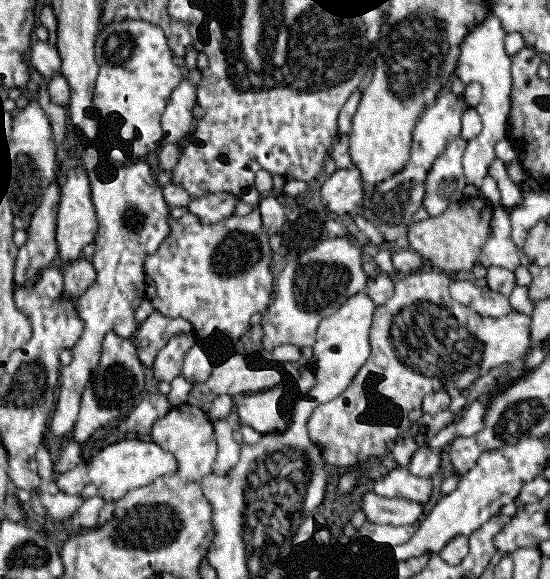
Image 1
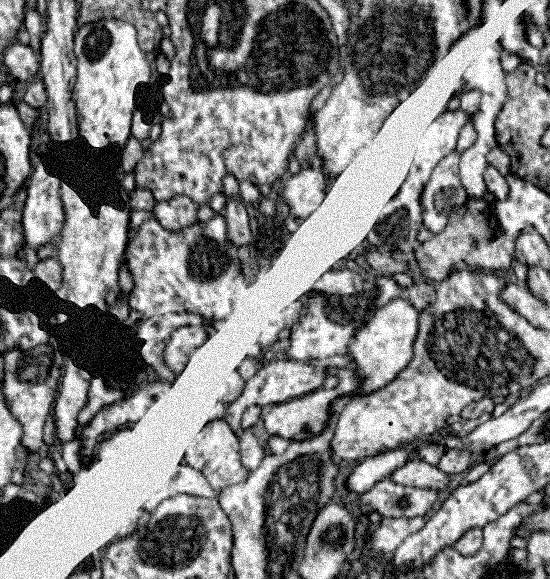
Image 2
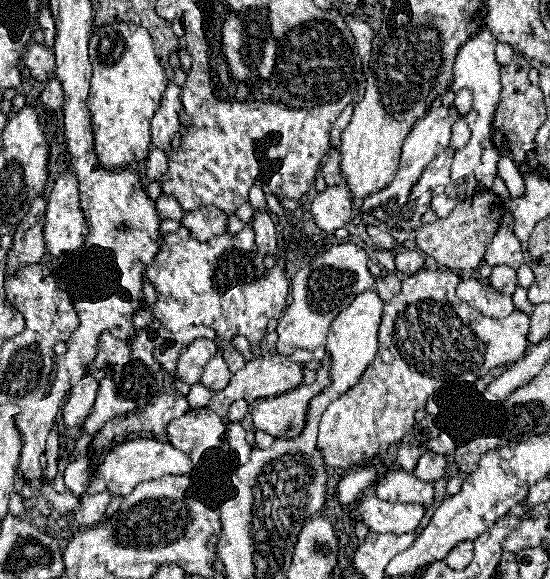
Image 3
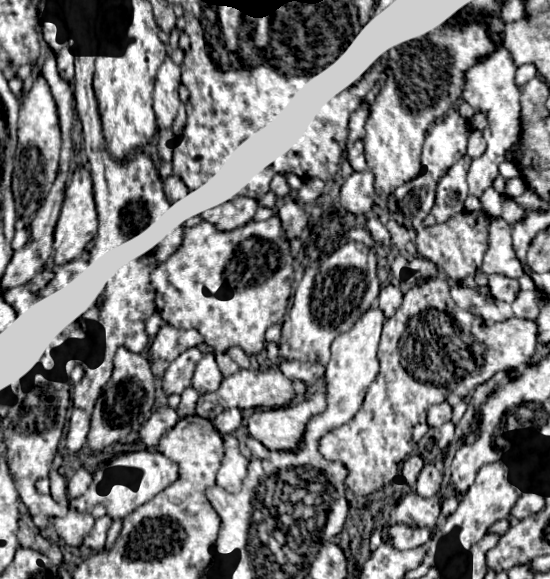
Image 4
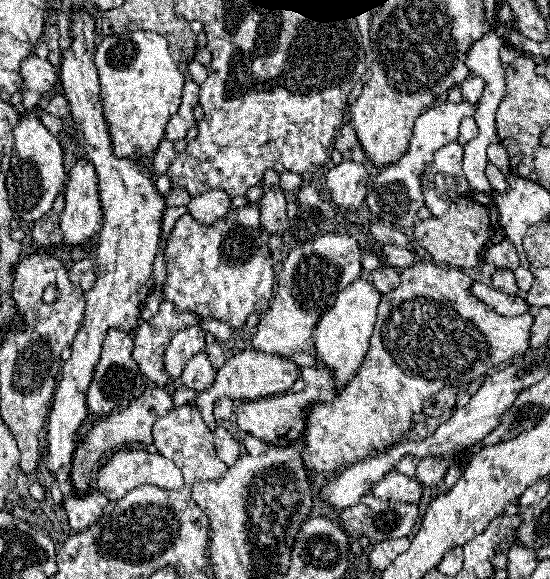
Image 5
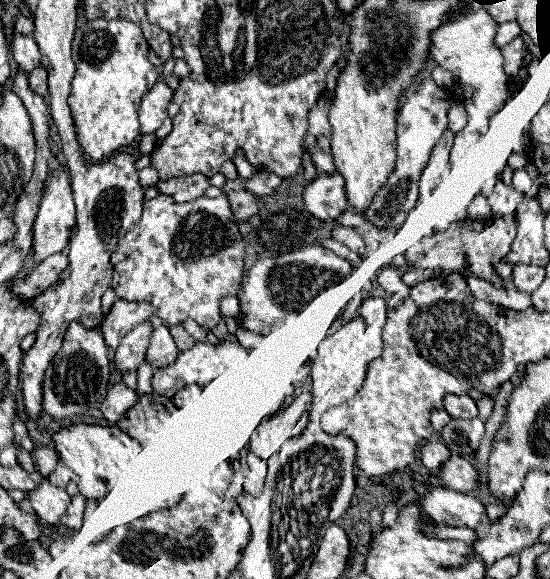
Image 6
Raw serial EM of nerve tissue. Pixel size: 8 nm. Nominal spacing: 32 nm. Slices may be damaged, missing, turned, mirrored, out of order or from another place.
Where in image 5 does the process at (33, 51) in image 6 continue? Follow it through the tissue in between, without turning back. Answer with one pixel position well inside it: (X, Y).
(40, 77)

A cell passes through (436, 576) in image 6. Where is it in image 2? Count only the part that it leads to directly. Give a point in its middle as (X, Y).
(392, 532)

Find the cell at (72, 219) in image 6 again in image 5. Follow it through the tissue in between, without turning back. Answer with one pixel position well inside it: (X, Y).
(83, 218)

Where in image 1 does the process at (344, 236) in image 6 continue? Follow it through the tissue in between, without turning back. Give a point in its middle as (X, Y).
(373, 234)

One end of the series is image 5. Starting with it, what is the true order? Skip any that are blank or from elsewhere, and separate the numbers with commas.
5, 2, 3, 1, 4, 6

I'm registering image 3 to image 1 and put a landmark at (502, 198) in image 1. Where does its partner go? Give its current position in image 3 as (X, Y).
(510, 195)

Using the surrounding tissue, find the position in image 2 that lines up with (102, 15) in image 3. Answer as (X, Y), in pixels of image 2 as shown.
(88, 11)

